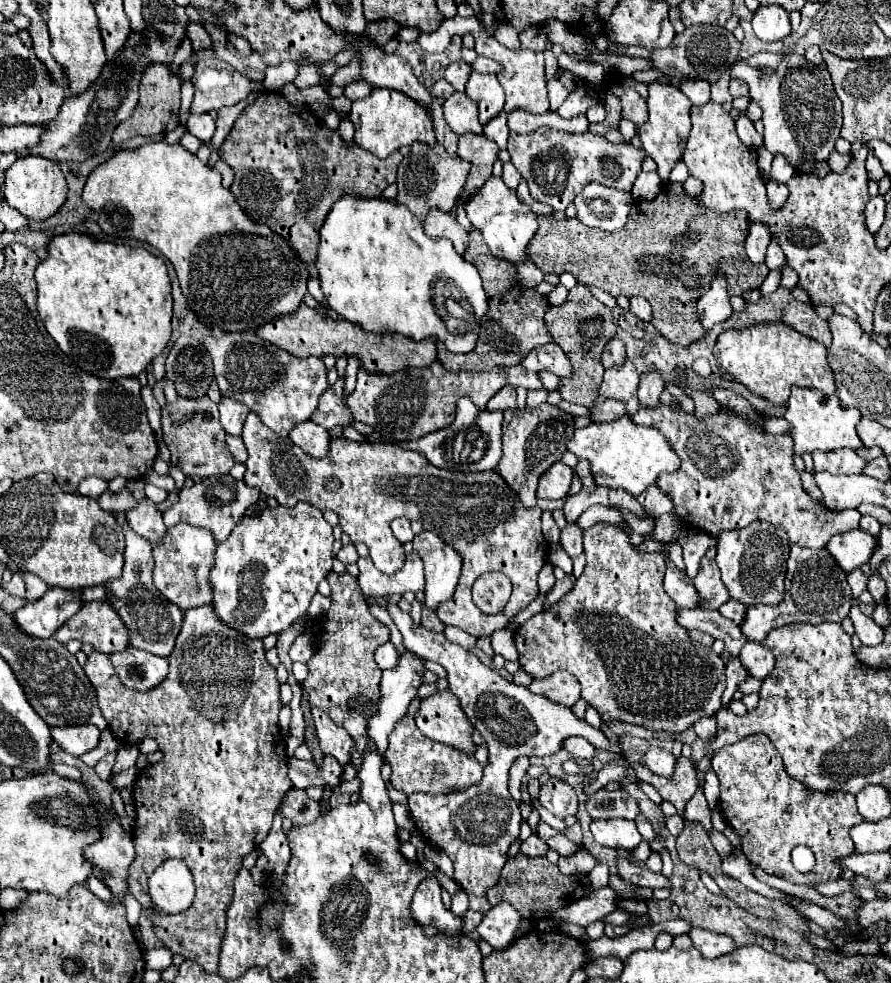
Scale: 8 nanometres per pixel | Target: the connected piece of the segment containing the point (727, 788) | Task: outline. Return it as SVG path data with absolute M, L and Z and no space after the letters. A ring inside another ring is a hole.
M762 733L750 735L732 747L714 755L712 769L720 779L720 813L728 827L742 837L742 851L748 861L762 867L768 875L776 875L790 883L814 887L830 879L840 879L840 857L856 853L850 837L852 825L862 823L856 799L850 793L816 793L808 785L800 785L788 777L780 753ZM806 845L816 857L812 873L800 873L792 865L792 849Z

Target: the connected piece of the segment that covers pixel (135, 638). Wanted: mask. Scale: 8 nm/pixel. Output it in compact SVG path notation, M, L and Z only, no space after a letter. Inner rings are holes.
M124 527L124 535L126 535L124 573L118 581L110 583L106 601L116 609L116 613L124 621L132 647L150 651L160 657L168 657L182 625L182 611L174 603L170 603L152 583L154 559L152 559L150 543L138 533L134 533L130 527Z

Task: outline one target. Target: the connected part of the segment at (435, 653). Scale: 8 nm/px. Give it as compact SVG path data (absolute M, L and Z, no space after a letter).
M386 603L386 611L400 629L406 649L414 651L418 657L440 663L448 671L450 691L458 697L466 717L490 745L488 765L484 767L484 777L478 785L446 795L414 793L408 797L408 807L412 807L416 829L424 841L442 849L452 859L454 881L460 885L460 889L474 895L486 895L486 889L498 883L500 871L508 859L508 847L520 835L520 809L508 793L508 771L514 761L522 755L552 755L560 751L562 741L572 735L584 737L594 747L612 749L616 753L622 749L620 745L610 743L600 729L576 719L570 707L556 705L542 695L530 693L526 687L506 681L494 669L482 665L470 651L446 641L442 633L434 633L424 625L416 625L410 613L400 611L398 603Z

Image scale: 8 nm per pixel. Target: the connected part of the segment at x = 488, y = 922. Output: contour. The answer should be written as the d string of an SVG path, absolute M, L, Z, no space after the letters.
M500 903L484 915L482 923L476 927L476 933L496 951L500 951L512 943L512 933L516 933L520 919L520 913L512 909L512 905Z

